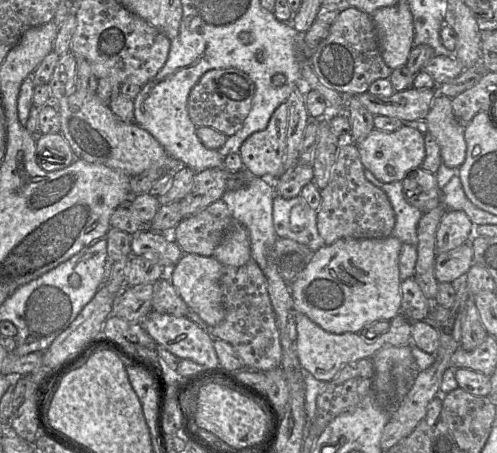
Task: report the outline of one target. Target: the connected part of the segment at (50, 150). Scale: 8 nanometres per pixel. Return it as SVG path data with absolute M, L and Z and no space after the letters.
M38 132L36 136L37 164L44 171L53 172L68 167L76 159L70 145L61 133L42 134Z

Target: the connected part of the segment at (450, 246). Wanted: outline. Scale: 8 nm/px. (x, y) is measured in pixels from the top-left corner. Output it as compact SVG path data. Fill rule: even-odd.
M447 210L436 234L437 252L453 250L470 241L476 234L476 227L462 210Z

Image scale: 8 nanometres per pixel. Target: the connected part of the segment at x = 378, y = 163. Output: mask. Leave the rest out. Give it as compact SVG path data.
M404 124L396 131L374 129L357 146L364 168L384 183L402 181L411 171L421 167L426 155L424 134L413 124Z

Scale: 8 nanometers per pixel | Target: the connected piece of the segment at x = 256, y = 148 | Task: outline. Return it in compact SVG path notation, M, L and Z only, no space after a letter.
M282 103L271 116L264 130L251 134L241 145L244 169L250 174L268 179L277 179L284 170L289 107Z

